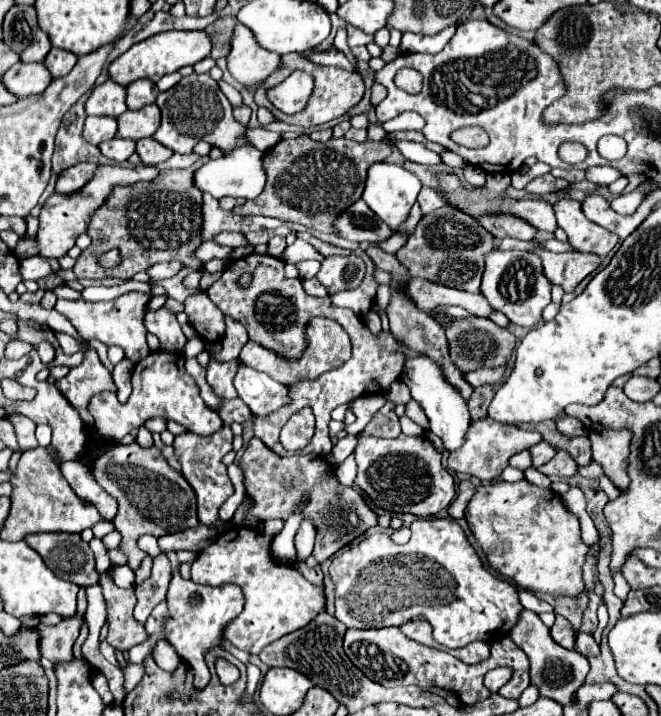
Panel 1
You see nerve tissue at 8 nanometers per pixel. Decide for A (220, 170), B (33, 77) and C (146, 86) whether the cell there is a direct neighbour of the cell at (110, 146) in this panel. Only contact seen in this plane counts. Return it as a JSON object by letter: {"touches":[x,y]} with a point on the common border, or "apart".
{"A":"apart","B":"apart","C":"apart"}

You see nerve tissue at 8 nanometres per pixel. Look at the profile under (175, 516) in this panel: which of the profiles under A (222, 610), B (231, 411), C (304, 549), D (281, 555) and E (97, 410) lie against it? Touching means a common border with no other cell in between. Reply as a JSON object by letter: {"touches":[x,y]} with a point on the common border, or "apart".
{"A":"apart","B":"apart","C":"apart","D":"apart","E":{"touches":[109,441]}}

